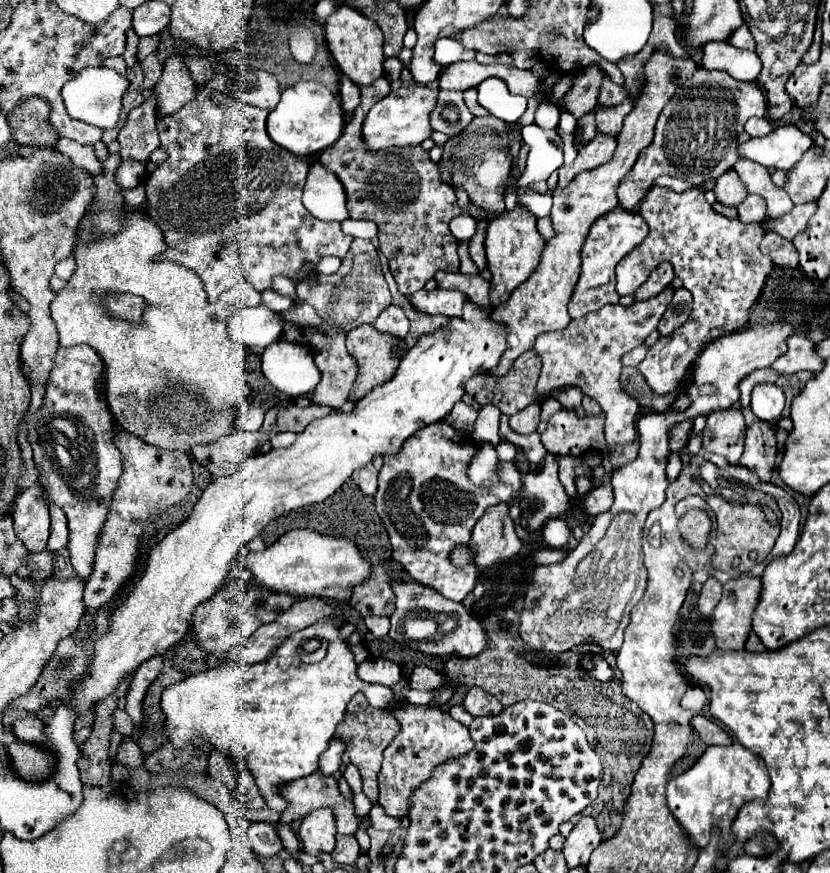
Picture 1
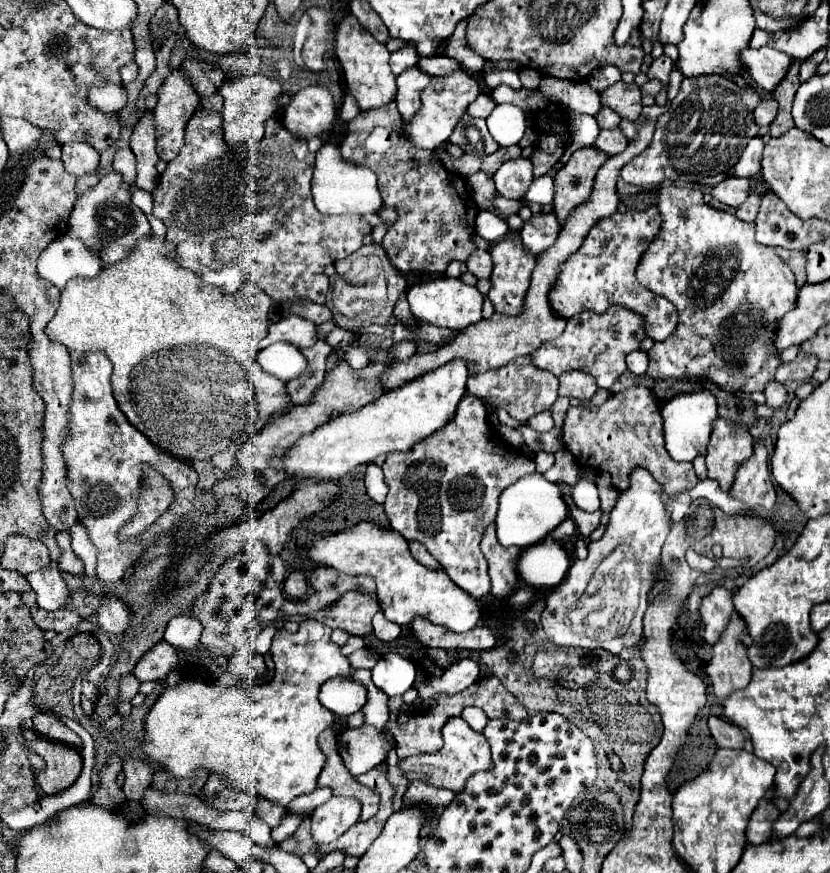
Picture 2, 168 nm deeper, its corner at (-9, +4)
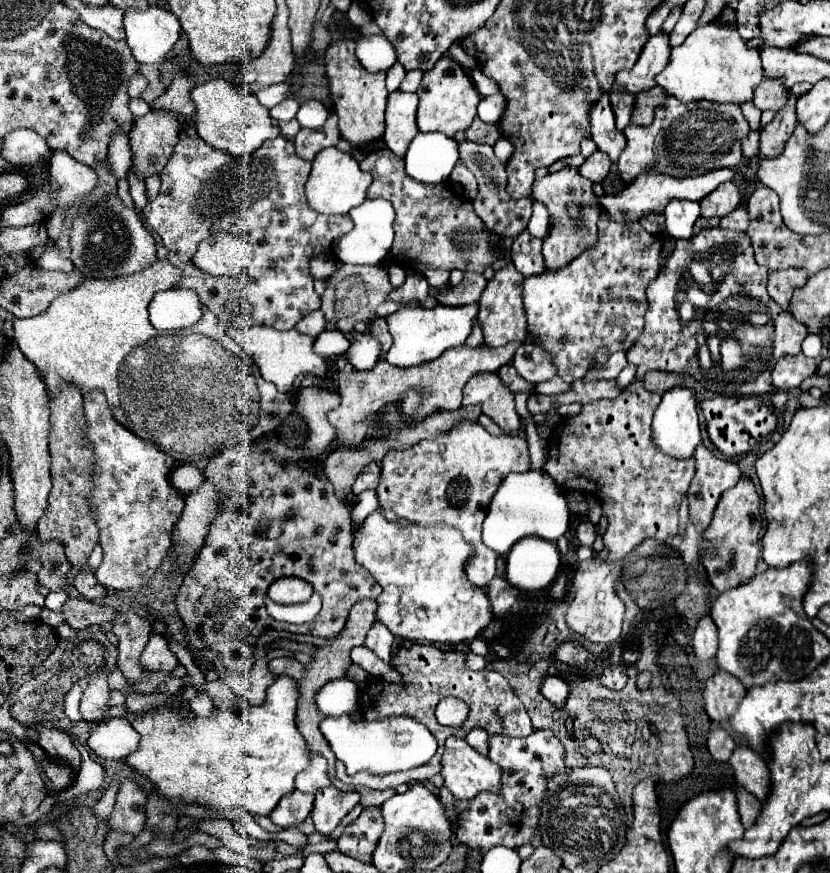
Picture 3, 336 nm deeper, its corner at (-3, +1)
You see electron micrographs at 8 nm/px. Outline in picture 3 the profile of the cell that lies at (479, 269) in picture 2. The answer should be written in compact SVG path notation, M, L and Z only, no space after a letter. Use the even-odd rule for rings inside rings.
M464 273L460 285L448 289L446 293L438 293L436 299L440 305L470 305L476 303L486 287L486 279L480 273Z

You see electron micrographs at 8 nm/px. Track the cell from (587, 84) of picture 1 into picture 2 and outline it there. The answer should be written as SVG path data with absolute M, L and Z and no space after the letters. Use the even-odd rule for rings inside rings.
M616 82L602 90L600 98L604 106L616 108L616 112L620 112L620 116L626 120L636 120L642 110L642 94L636 84Z

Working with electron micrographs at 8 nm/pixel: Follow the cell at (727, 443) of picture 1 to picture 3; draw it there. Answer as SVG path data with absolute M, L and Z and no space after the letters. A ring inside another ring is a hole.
M704 445L694 451L694 457L696 475L688 487L688 507L694 527L704 531L712 521L720 495L740 481L740 469L734 461L718 459Z

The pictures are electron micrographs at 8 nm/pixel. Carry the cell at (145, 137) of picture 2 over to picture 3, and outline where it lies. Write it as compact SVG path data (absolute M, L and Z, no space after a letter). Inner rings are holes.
M132 171L128 173L128 183L130 183L130 193L132 193L132 199L134 199L134 205L136 209L144 209L146 205L146 187L144 187L144 181L138 179Z

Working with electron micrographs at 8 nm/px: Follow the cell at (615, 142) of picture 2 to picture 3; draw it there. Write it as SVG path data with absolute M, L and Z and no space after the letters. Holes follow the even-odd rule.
M596 151L590 159L584 161L584 165L578 169L578 173L586 179L590 179L592 183L600 183L610 169L610 159L606 155L602 155L602 151Z

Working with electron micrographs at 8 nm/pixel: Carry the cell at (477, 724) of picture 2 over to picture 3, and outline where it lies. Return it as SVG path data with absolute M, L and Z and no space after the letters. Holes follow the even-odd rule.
M476 727L474 731L470 731L470 733L466 735L466 741L468 741L468 745L474 747L478 753L488 755L488 735L486 735L486 731L482 731L480 727Z

